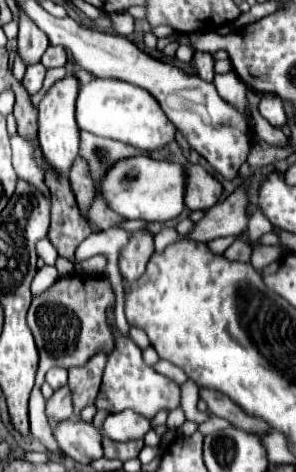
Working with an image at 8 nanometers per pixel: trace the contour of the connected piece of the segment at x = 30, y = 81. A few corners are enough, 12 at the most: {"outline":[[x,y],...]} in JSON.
{"outline":[[43,64],[27,66],[23,86],[37,94],[43,86],[47,68]]}

